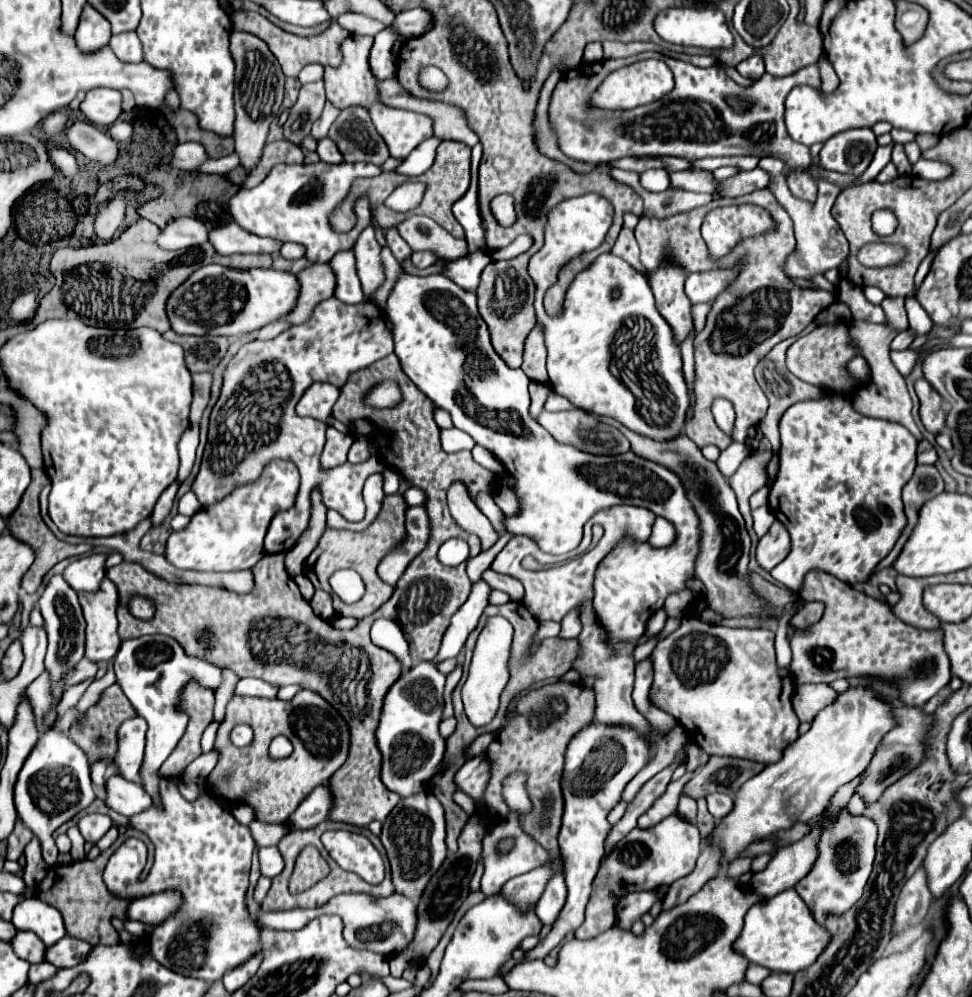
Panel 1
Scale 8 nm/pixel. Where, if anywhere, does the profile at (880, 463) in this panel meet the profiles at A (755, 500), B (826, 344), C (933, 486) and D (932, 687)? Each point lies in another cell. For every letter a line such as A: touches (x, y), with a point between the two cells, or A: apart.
A: touches (769, 494)
B: touches (839, 391)
C: touches (904, 527)
D: touches (824, 571)

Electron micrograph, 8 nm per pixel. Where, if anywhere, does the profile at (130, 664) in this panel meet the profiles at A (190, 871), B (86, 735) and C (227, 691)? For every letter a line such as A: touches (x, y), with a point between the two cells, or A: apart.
A: touches (158, 790)
B: touches (127, 698)
C: touches (221, 677)

